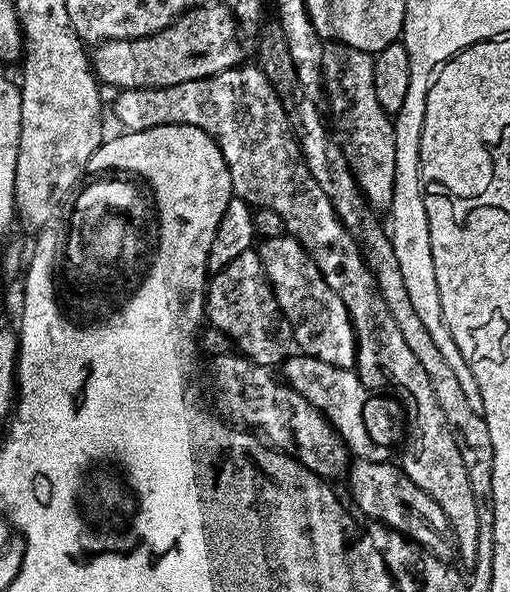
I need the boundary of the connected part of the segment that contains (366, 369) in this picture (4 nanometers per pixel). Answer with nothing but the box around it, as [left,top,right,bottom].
[111,64,479,568]

